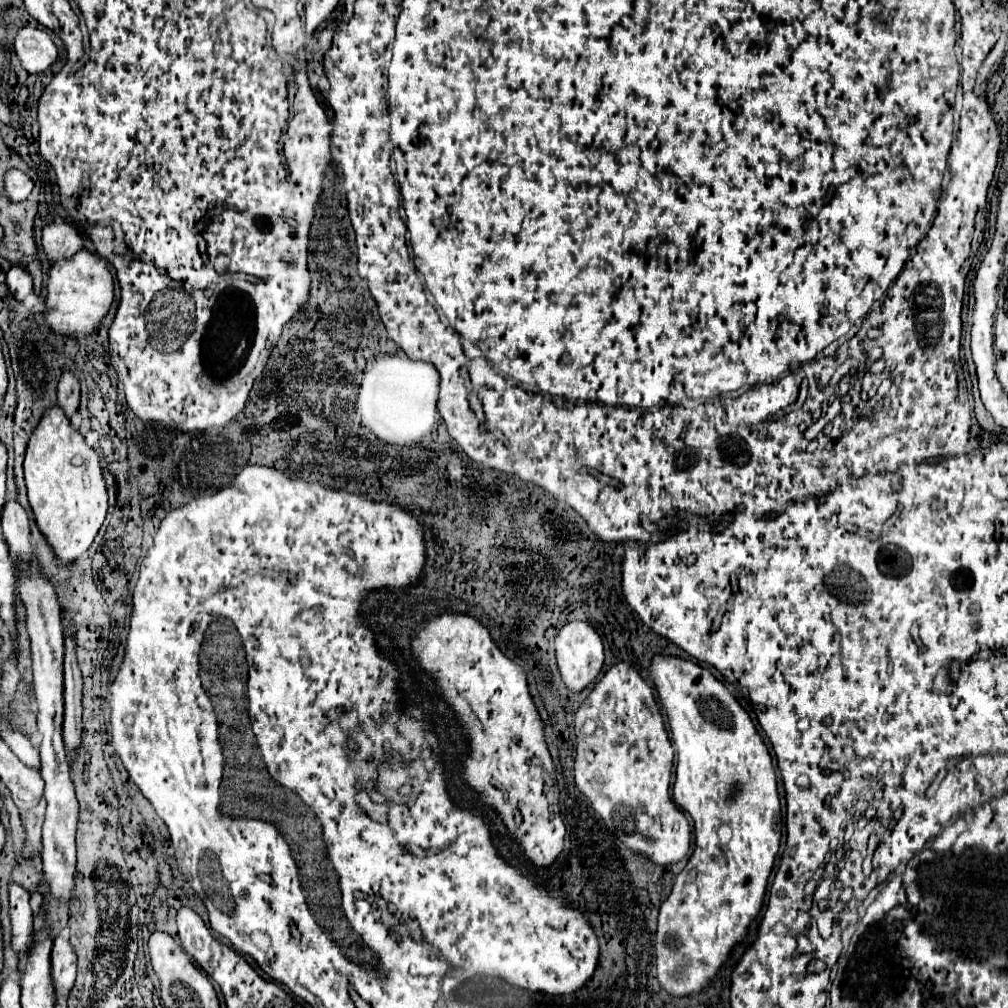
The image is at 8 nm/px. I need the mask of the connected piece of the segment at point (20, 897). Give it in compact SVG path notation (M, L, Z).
M10 883L10 919L12 919L12 947L18 953L18 957L24 957L28 947L32 945L32 923L34 913L30 909L30 893Z

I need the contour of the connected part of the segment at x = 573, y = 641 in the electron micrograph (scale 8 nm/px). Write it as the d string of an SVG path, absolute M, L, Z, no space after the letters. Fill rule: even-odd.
M585 621L568 622L558 631L554 643L558 670L566 687L574 693L588 687L598 677L604 663L603 643L594 627Z

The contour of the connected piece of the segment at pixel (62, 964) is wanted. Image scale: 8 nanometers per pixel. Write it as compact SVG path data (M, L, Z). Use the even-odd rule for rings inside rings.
M58 935L52 947L52 979L54 987L70 989L76 979L76 953L68 939Z

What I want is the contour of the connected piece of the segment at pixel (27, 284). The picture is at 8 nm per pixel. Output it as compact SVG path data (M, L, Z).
M12 265L10 267L10 271L6 275L6 283L8 283L8 289L14 293L14 297L18 301L24 301L24 297L28 293L32 293L32 289L34 289L32 277L22 265Z

